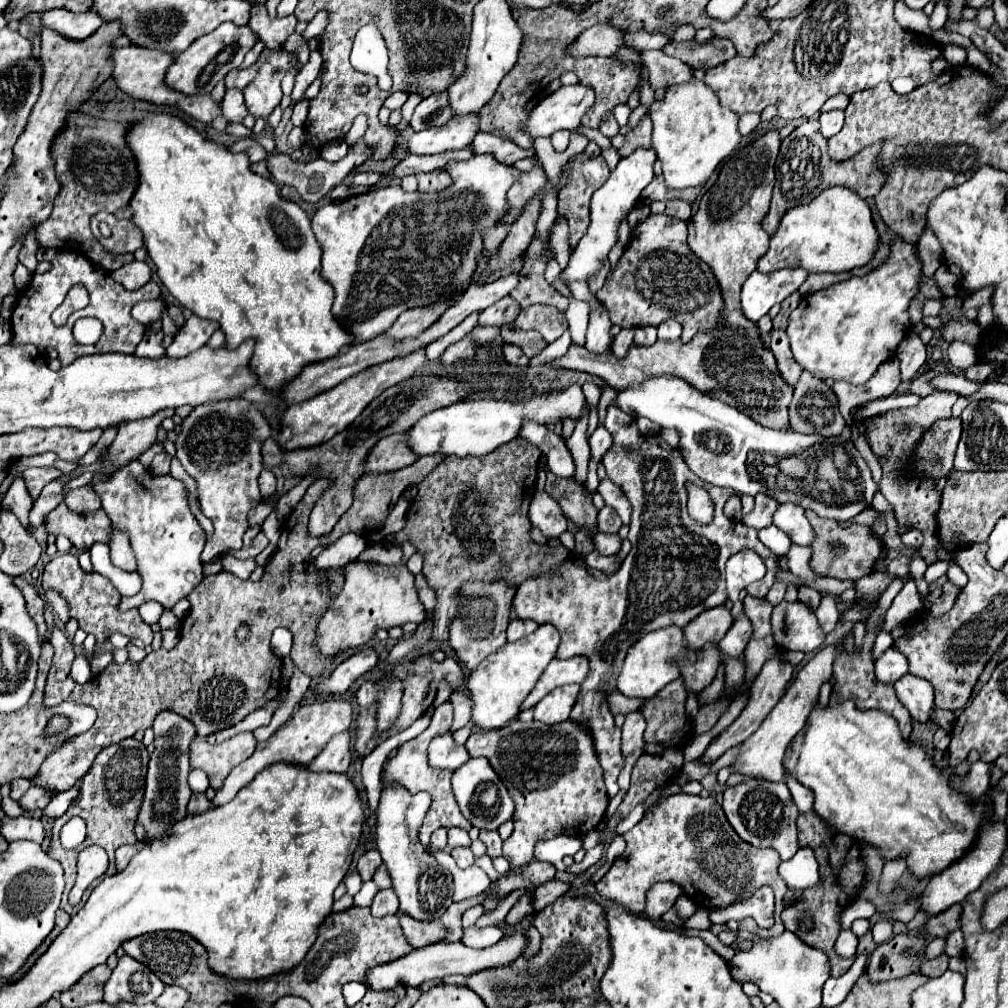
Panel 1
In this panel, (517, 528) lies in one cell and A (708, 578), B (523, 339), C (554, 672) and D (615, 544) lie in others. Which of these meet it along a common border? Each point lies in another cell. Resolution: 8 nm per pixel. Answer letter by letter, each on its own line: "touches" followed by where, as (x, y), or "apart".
A: touches (544, 572)
B: apart
C: apart
D: apart

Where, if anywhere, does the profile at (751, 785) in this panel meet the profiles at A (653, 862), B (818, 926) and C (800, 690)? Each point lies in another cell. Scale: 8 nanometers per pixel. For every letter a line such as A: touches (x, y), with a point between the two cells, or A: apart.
A: touches (745, 840)
B: touches (796, 830)
C: touches (762, 778)

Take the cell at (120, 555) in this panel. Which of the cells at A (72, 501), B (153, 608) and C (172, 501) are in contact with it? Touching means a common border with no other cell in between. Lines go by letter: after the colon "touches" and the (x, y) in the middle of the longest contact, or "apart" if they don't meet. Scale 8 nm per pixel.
A: apart
B: apart
C: touches (130, 543)

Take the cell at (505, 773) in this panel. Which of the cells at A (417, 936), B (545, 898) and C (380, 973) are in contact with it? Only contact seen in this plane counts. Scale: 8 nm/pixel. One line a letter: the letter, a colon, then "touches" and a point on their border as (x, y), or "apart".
A: touches (445, 929)
B: touches (545, 882)
C: touches (451, 941)

